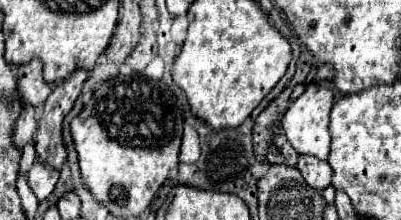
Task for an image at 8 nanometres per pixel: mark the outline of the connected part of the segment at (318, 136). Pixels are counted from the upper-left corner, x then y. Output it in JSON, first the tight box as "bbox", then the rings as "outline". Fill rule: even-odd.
{"bbox":[282,83,334,159],"outline":[[[310,83],[306,91],[294,101],[288,111],[282,117],[282,131],[290,145],[302,153],[302,155],[314,155],[318,159],[328,159],[330,153],[330,131],[328,131],[328,121],[330,121],[330,109],[332,109],[334,93],[326,85]]]}

